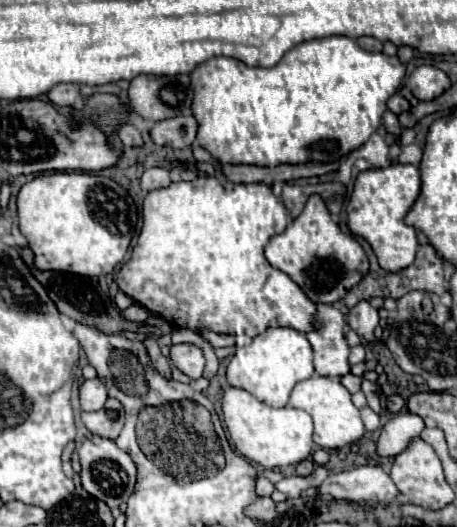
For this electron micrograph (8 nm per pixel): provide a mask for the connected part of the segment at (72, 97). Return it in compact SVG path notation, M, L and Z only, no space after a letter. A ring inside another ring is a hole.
M60 83L48 91L48 99L60 107L72 107L78 101L78 95L78 85L74 83Z

